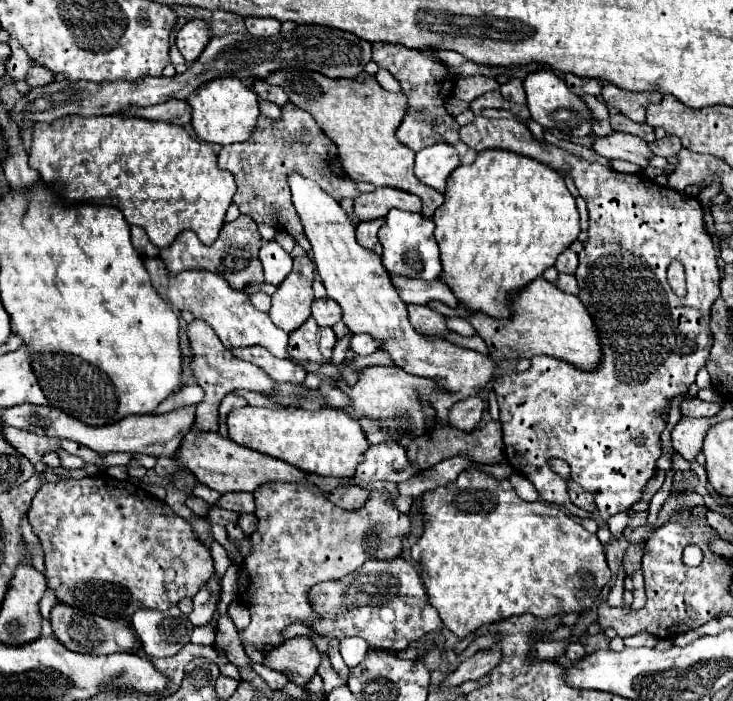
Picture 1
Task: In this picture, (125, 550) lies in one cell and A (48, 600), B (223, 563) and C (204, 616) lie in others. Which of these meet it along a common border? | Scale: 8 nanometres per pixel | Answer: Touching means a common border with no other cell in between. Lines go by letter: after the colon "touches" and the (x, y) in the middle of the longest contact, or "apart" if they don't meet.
A: touches (54, 593)
B: touches (212, 559)
C: touches (197, 591)

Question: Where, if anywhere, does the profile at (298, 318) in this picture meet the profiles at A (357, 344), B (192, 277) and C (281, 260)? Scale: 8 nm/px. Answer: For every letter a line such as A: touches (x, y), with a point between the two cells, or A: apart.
A: apart
B: touches (275, 324)
C: touches (288, 274)

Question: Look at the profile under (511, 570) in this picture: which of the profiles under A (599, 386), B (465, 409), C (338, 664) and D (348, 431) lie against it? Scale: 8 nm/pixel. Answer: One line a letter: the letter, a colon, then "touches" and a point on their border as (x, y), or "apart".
A: touches (546, 502)
B: apart
C: touches (429, 602)
D: apart

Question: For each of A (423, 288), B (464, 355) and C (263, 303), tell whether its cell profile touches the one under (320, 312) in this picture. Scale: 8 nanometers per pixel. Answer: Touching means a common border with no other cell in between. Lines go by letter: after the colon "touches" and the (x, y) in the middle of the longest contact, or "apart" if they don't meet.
A: apart
B: touches (337, 304)
C: apart

